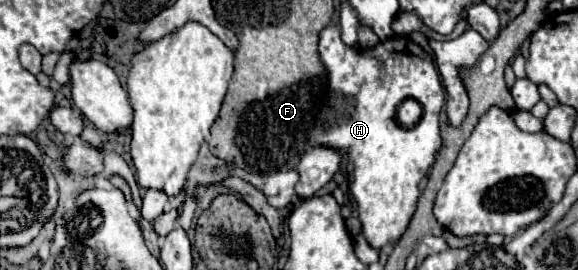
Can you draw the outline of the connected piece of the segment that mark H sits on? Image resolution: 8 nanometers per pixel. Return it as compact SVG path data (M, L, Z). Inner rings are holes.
M331 22L319 32L319 56L329 78L329 98L327 106L319 110L313 130L309 132L309 144L335 148L349 158L349 190L357 202L363 236L375 250L381 250L383 246L395 244L401 238L417 206L417 186L429 172L439 150L439 110L445 102L445 88L441 84L433 58L409 36L389 36L373 48L357 48L347 46L341 40L341 26ZM411 94L417 94L417 102L423 106L423 114L413 128L405 128L397 122L395 110L405 98L411 98Z

